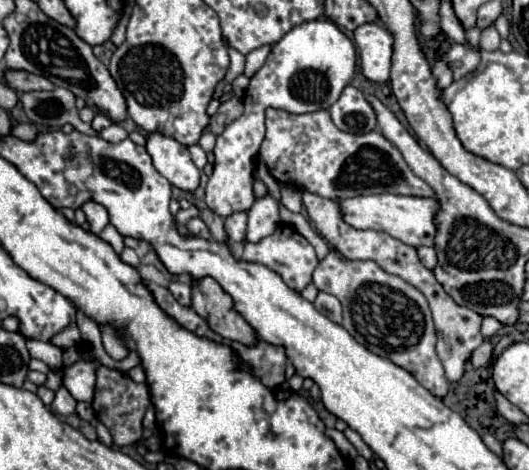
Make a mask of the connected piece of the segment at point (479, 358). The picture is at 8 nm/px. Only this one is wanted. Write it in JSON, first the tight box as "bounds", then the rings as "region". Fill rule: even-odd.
{"bounds":[471,339,493,369],"region":[[[485,339],[481,347],[477,347],[471,355],[471,361],[473,361],[473,367],[479,369],[479,367],[485,367],[489,361],[491,361],[491,355],[493,355],[493,347],[491,343]]]}

